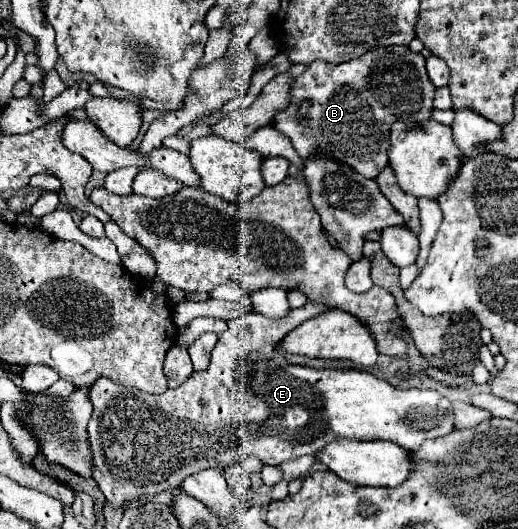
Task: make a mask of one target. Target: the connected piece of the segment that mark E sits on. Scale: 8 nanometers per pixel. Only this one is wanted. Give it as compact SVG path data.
M308 296L306 304L302 308L292 308L282 320L274 320L274 318L262 316L256 310L252 310L250 314L240 316L236 320L230 320L228 322L228 330L218 336L218 342L216 342L216 346L212 350L212 358L210 358L208 370L200 372L200 374L194 372L184 384L180 384L174 390L166 390L164 394L146 394L146 392L140 392L140 390L130 390L126 386L114 384L108 378L98 378L90 386L90 402L94 406L94 412L92 412L90 424L88 424L88 448L90 448L90 454L92 454L92 478L96 480L98 488L106 496L106 506L110 506L110 510L126 510L126 504L132 502L132 500L140 500L144 496L154 496L154 494L164 492L164 490L180 488L180 484L182 484L182 480L186 476L190 476L192 472L198 472L202 468L222 468L224 471L226 466L234 464L230 463L234 460L234 446L237 446L237 462L248 456L256 456L262 462L263 467L265 465L278 466L278 464L294 460L294 458L298 458L302 454L314 454L314 452L322 450L326 444L330 444L334 440L348 440L348 438L350 440L390 440L390 442L396 442L398 446L402 446L404 450L412 450L414 452L414 450L418 450L422 446L424 440L446 436L446 434L450 434L454 430L454 408L452 408L452 402L446 396L442 396L440 392L418 390L418 388L400 390L400 388L394 388L392 384L388 384L386 380L376 378L374 374L364 372L364 370L310 370L310 368L300 368L300 366L288 364L284 354L280 354L280 352L276 354L276 346L280 344L280 326L298 326L304 320L308 320L310 314L320 316L324 312L328 312L328 306L324 306L322 302L310 300L310 296Z

